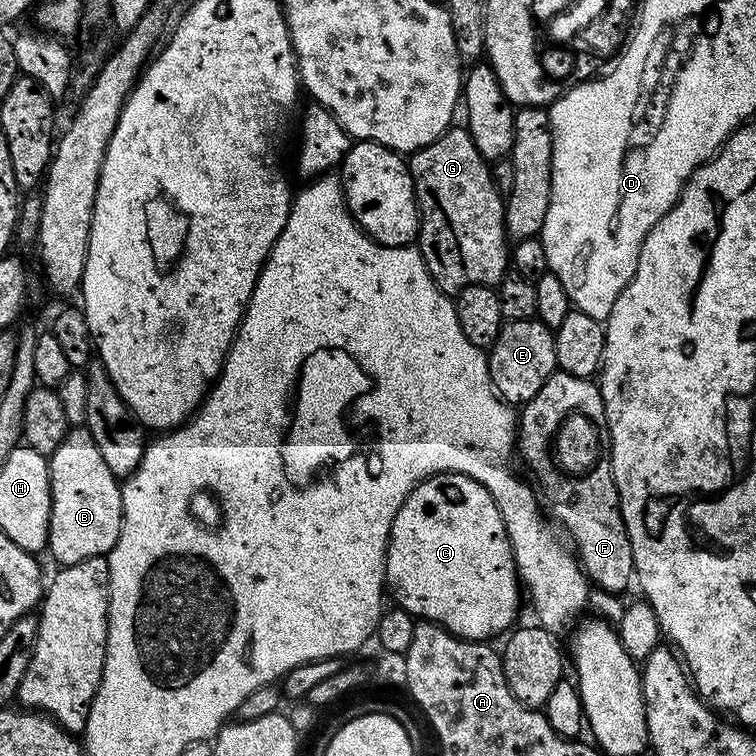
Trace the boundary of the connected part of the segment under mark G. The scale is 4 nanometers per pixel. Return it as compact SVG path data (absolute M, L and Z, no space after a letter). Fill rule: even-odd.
M453 126L443 132L434 142L430 142L430 146L422 146L418 151L411 153L407 157L407 166L413 178L413 186L416 188L416 202L419 208L420 226L418 247L424 265L428 268L428 273L432 275L432 281L436 283L441 292L455 294L461 292L466 286L474 286L475 284L486 284L489 286L499 285L503 276L508 275L510 271L510 237L508 231L504 228L504 201L505 197L502 192L496 189L496 180L492 177L489 161L484 159L482 154L478 154L478 146L474 146L474 138L470 138L467 127Z

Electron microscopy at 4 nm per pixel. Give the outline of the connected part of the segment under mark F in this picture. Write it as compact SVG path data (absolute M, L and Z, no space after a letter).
M558 370L550 374L542 390L538 390L538 394L534 394L534 398L519 409L516 429L518 456L528 463L532 471L531 479L546 505L547 515L563 529L566 536L568 531L567 539L588 573L589 581L608 592L620 592L628 583L633 583L636 567L611 463L597 462L583 475L569 475L560 470L554 459L553 440L564 419L573 413L584 415L597 426L605 423L600 385L595 379Z

